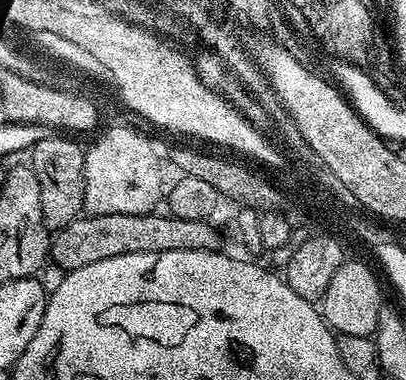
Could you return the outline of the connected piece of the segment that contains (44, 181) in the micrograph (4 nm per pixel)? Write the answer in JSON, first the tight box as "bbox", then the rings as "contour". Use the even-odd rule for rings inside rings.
{"bbox":[31,133,85,233],"contour":[[[53,133],[49,139],[39,141],[31,148],[31,166],[39,181],[39,205],[43,205],[43,221],[53,233],[78,219],[85,205],[85,151],[73,139],[76,138]]]}

